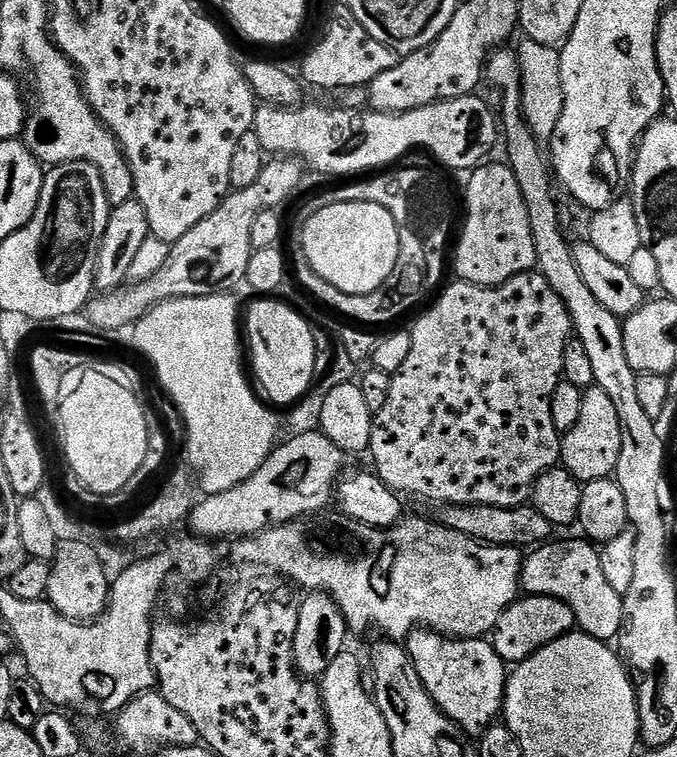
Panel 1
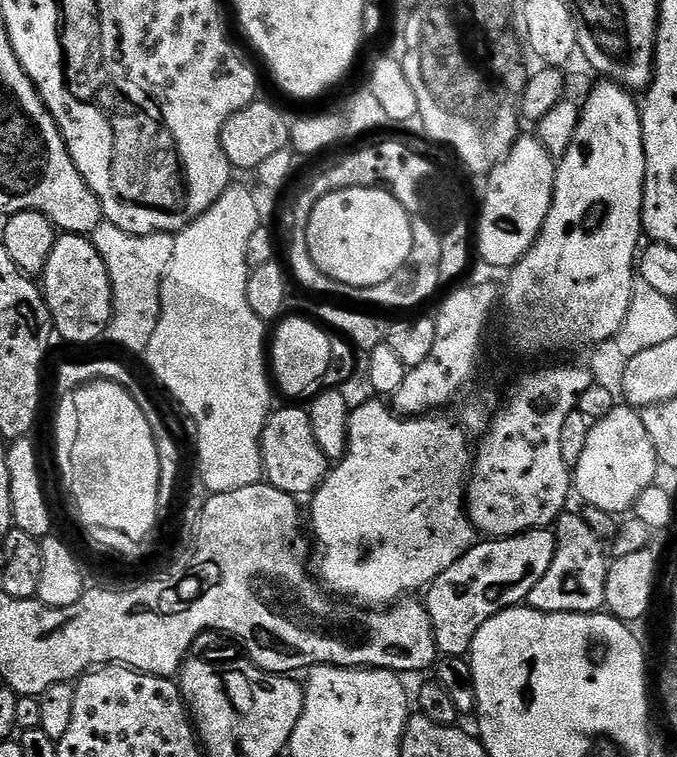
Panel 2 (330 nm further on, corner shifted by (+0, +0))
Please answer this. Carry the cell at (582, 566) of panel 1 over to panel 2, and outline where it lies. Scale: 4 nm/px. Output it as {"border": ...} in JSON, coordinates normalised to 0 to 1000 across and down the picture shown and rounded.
{"border":[[[787,697],[784,703],[768,703],[764,708],[715,711],[699,717],[688,733],[679,734],[677,742],[665,748],[665,753],[647,758],[644,768],[629,778],[629,802],[641,832],[645,863],[650,867],[690,868],[697,860],[697,849],[706,832],[712,832],[712,827],[725,814],[778,794],[783,779],[789,779],[789,774],[801,769],[801,758],[812,753],[812,742],[818,742],[820,731],[821,705],[809,697]]]}

